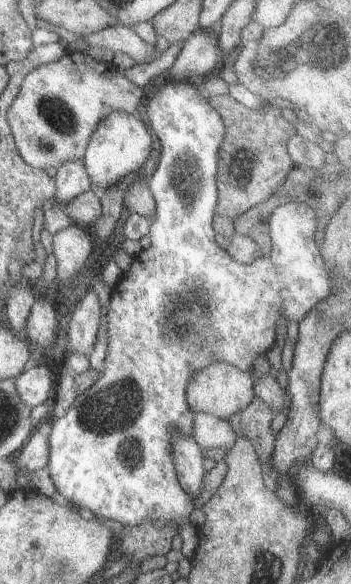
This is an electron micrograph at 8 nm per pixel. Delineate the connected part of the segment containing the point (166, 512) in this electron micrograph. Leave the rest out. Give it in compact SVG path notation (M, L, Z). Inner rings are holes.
M174 81L163 84L159 87L159 92L149 99L149 126L157 134L159 144L161 144L161 155L159 164L149 180L150 191L153 193L156 202L156 211L151 218L150 226L151 246L142 249L134 257L129 270L120 272L121 278L114 284L108 306L108 314L104 317L104 325L107 333L107 349L105 357L105 369L100 373L99 379L77 397L73 406L66 412L61 412L49 418L52 429L48 436L50 446L50 457L47 468L50 470L54 486L66 498L69 506L83 506L93 512L93 516L117 520L123 525L136 527L145 521L158 521L159 519L176 524L178 533L181 535L183 544L181 552L185 558L191 560L200 543L198 528L195 528L189 519L193 512L193 499L185 492L180 485L176 466L174 463L172 437L174 433L182 433L191 437L194 427L194 414L188 408L186 390L194 372L201 371L210 362L223 361L225 364L233 365L242 371L251 372L255 369L254 364L259 356L266 354L269 348L275 344L275 326L277 320L285 317L289 323L303 320L307 313L325 297L331 294L329 269L324 265L324 258L319 254L317 242L315 242L315 232L319 226L317 214L311 206L307 204L297 204L289 202L285 206L277 207L271 214L269 220L269 231L271 237L271 253L268 256L261 256L257 260L247 264L237 262L227 251L222 249L220 241L217 240L217 232L214 229L213 221L215 209L218 203L218 168L219 155L223 139L225 138L226 128L222 116L218 114L216 108L208 103L207 95L204 94L202 87L195 85L191 81Z

